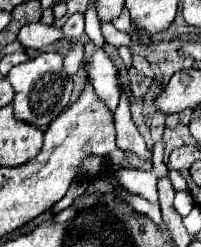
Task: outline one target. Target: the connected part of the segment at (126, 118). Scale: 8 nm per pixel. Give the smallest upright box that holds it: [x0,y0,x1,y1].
[115,81,151,157]

